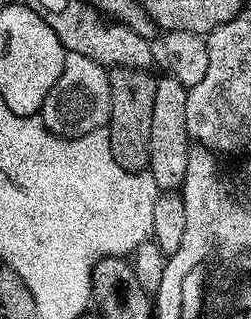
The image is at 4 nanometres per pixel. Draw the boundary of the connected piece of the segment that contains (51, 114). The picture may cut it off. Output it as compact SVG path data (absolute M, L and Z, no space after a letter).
M65 53L62 76L50 88L38 115L44 127L60 138L81 138L83 134L107 127L111 111L108 70L90 60L90 56Z

